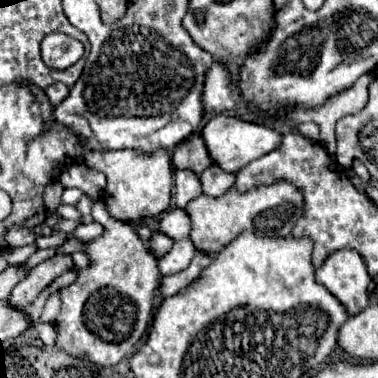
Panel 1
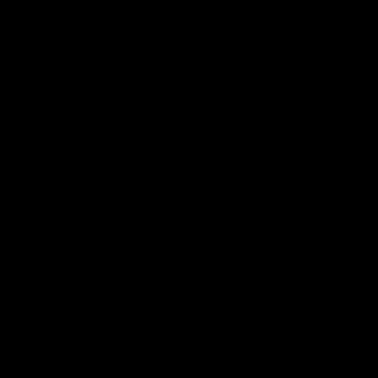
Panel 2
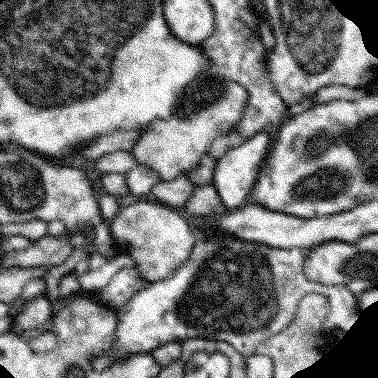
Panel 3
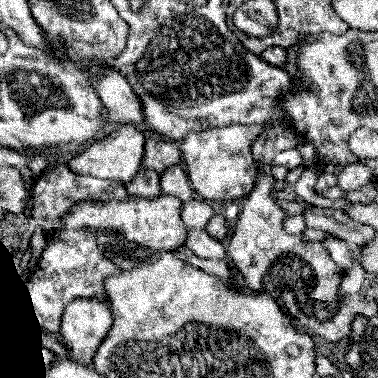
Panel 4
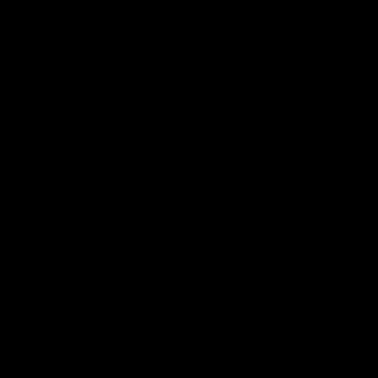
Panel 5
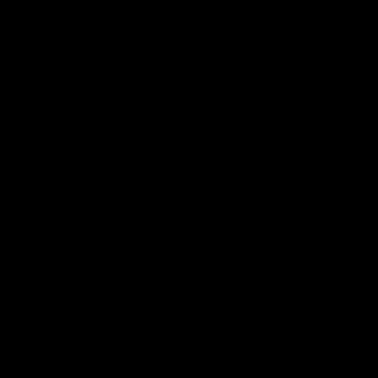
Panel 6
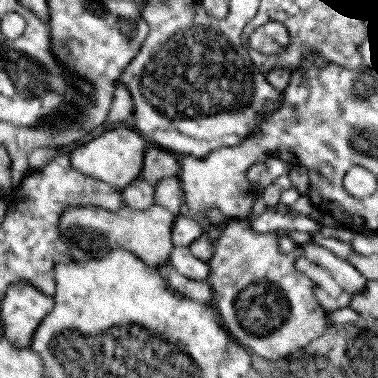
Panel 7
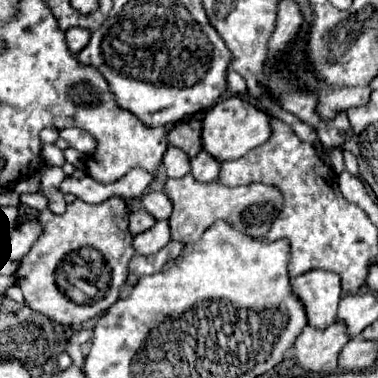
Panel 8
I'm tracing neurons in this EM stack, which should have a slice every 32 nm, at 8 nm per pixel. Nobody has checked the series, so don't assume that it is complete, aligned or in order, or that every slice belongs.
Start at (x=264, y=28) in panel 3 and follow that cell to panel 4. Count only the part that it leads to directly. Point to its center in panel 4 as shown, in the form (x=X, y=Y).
(x=38, y=242)

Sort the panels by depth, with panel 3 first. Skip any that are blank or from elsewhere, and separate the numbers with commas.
3, 4, 1, 7, 8

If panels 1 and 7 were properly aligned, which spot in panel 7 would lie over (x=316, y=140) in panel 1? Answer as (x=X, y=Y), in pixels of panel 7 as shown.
(x=31, y=166)

